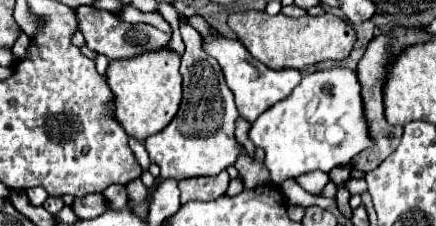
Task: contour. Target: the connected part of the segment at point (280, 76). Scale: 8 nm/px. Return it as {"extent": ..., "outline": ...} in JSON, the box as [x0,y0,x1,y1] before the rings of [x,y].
{"extent":[203,29,301,123],"outline":[[[213,29],[211,35],[203,35],[203,49],[205,53],[209,53],[213,59],[217,59],[217,63],[221,65],[221,71],[225,75],[227,87],[233,91],[235,95],[235,105],[241,113],[243,119],[247,119],[249,123],[253,123],[263,111],[267,111],[269,107],[273,107],[277,101],[289,97],[289,93],[299,85],[301,81],[301,73],[297,69],[281,69],[281,71],[273,71],[269,67],[265,67],[263,63],[259,63],[245,47],[241,41],[237,39],[229,39],[225,35],[221,35],[217,29]]]}

